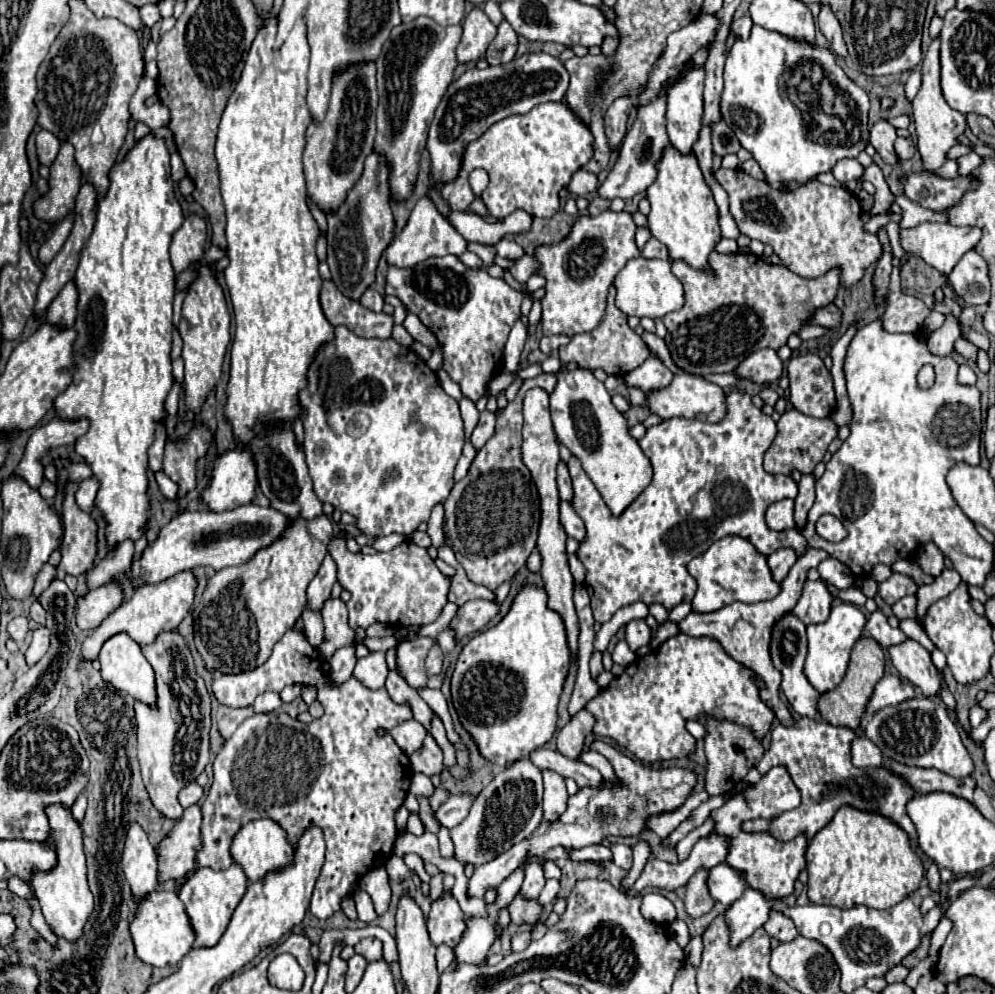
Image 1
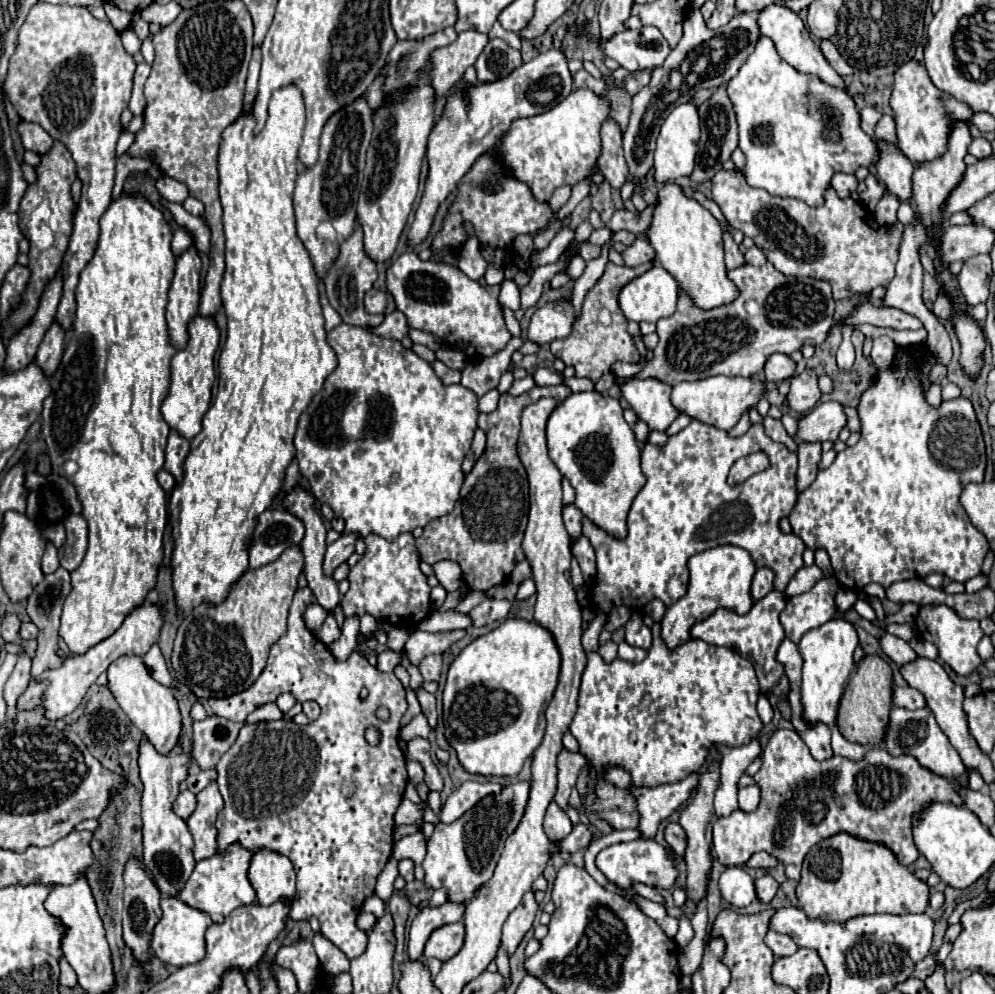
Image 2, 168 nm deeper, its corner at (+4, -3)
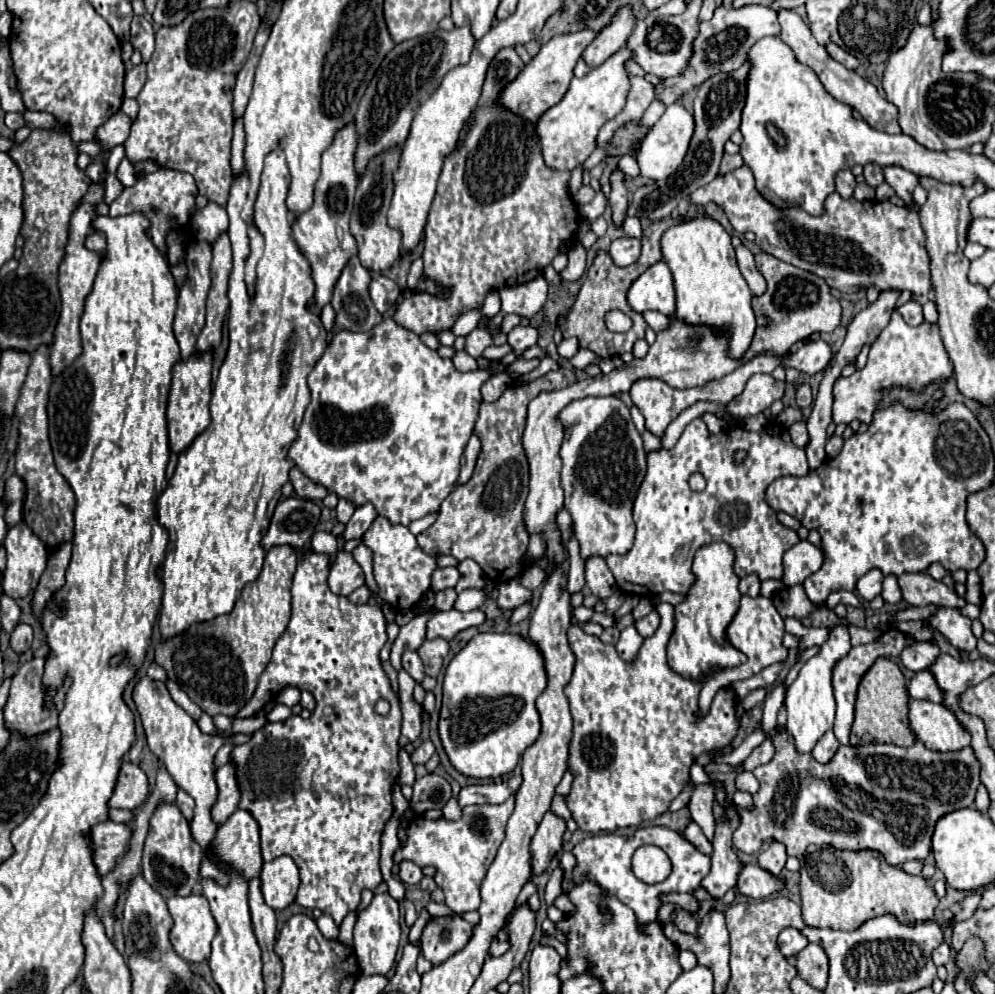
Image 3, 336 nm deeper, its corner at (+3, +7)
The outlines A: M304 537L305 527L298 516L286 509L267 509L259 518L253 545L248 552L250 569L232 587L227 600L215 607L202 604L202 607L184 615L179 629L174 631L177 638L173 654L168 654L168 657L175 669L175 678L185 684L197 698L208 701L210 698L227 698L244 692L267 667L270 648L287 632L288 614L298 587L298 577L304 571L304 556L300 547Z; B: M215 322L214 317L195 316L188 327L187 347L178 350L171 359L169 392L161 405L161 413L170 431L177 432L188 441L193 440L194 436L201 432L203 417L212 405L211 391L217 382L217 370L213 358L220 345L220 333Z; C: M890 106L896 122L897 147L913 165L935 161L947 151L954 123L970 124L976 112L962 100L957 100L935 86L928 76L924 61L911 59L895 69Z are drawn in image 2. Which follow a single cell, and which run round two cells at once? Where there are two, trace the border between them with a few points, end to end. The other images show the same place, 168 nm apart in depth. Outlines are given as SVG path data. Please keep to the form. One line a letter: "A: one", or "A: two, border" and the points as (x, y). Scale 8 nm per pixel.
A: two, border (299, 547), (288, 547), (273, 561), (250, 569)
B: one
C: one

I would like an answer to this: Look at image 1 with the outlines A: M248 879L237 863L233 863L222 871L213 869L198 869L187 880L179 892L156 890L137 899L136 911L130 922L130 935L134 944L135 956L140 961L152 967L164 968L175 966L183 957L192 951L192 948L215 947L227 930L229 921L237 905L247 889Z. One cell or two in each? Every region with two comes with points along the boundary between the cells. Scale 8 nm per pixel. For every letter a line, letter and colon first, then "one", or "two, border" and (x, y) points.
A: two, border (178, 892), (178, 899), (183, 905), (184, 913), (194, 932), (192, 947)

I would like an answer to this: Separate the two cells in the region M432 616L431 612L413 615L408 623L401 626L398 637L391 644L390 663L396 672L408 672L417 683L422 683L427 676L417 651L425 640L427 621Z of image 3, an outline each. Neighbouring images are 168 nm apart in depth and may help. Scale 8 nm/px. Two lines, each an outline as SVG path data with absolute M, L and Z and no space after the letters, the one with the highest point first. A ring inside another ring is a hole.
M433 613L413 615L413 618L400 628L396 640L391 644L390 663L396 669L396 672L403 670L402 655L406 650L418 651L423 644L426 634L427 621L433 616Z
M406 650L402 655L402 666L405 672L417 683L422 683L426 678L425 667L417 651Z

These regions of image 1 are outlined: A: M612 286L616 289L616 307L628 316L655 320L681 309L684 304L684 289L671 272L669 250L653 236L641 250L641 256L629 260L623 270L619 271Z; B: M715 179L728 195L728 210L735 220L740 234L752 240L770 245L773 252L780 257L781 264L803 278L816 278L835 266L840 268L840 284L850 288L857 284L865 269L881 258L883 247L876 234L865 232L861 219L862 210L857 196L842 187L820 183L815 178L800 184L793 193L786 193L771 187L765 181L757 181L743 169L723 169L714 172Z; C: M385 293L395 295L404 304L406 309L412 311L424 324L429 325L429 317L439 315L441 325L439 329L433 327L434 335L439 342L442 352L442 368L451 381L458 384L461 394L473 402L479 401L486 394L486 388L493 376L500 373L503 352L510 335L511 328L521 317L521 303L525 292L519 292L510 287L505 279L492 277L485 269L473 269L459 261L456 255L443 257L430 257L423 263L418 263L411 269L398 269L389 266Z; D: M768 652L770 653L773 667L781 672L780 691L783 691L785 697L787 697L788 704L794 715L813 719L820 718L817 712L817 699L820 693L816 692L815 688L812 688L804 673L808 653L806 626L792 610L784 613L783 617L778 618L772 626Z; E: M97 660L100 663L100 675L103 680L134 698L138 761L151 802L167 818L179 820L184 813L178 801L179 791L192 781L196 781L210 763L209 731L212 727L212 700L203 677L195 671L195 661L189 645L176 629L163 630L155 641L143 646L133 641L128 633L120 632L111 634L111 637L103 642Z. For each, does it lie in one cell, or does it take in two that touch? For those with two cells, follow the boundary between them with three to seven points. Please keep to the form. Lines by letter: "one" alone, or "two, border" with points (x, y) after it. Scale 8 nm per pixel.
A: two, border (641, 256), (655, 258), (669, 261)
B: one
C: one
D: one
E: two, border (141, 646), (140, 651), (154, 673), (155, 699), (153, 704), (134, 700)

